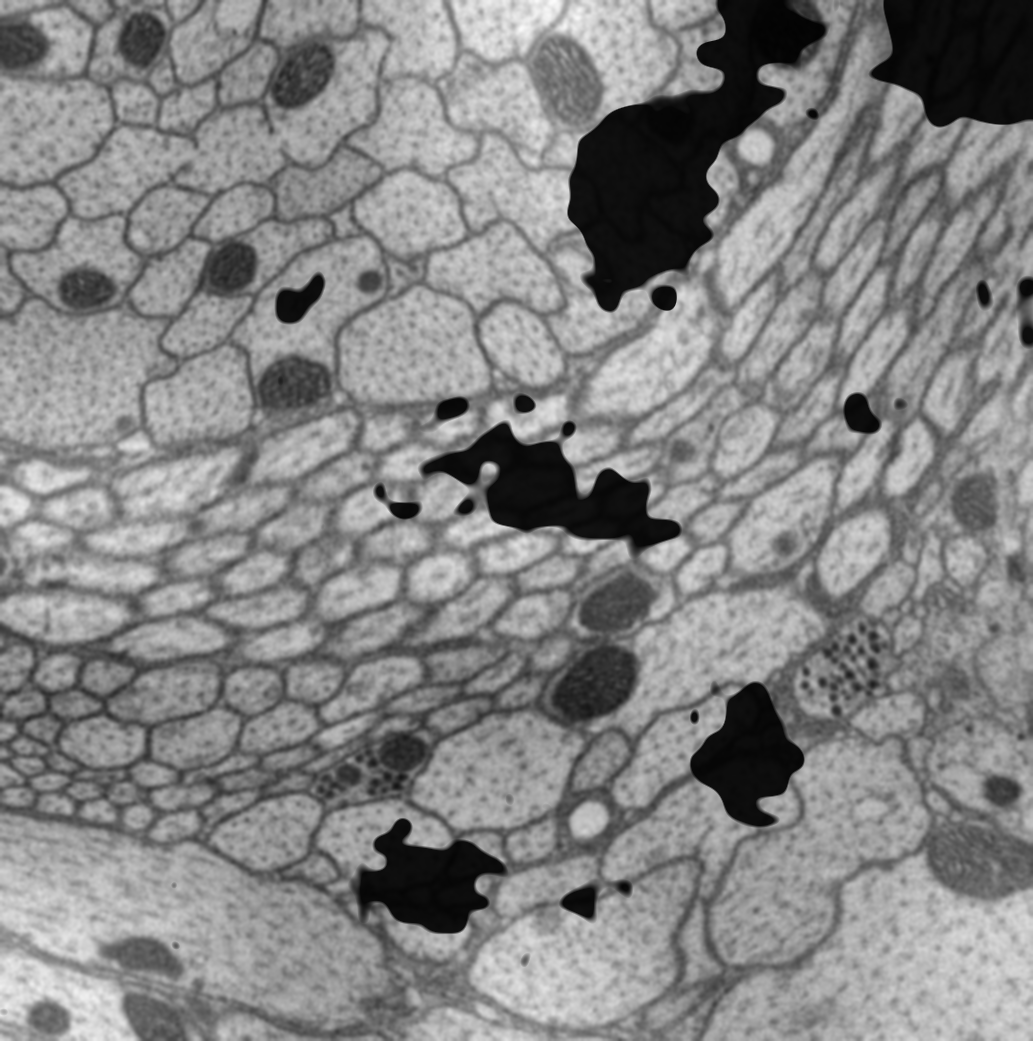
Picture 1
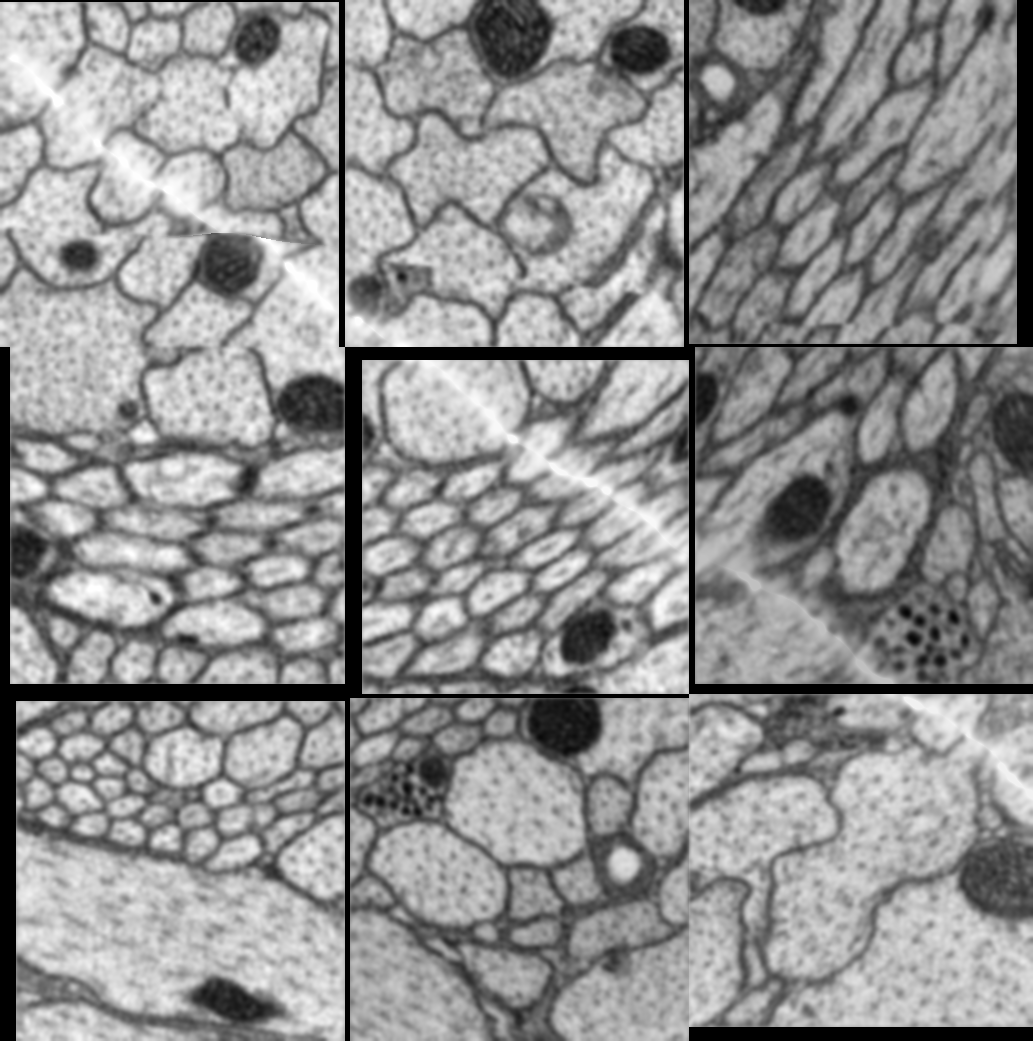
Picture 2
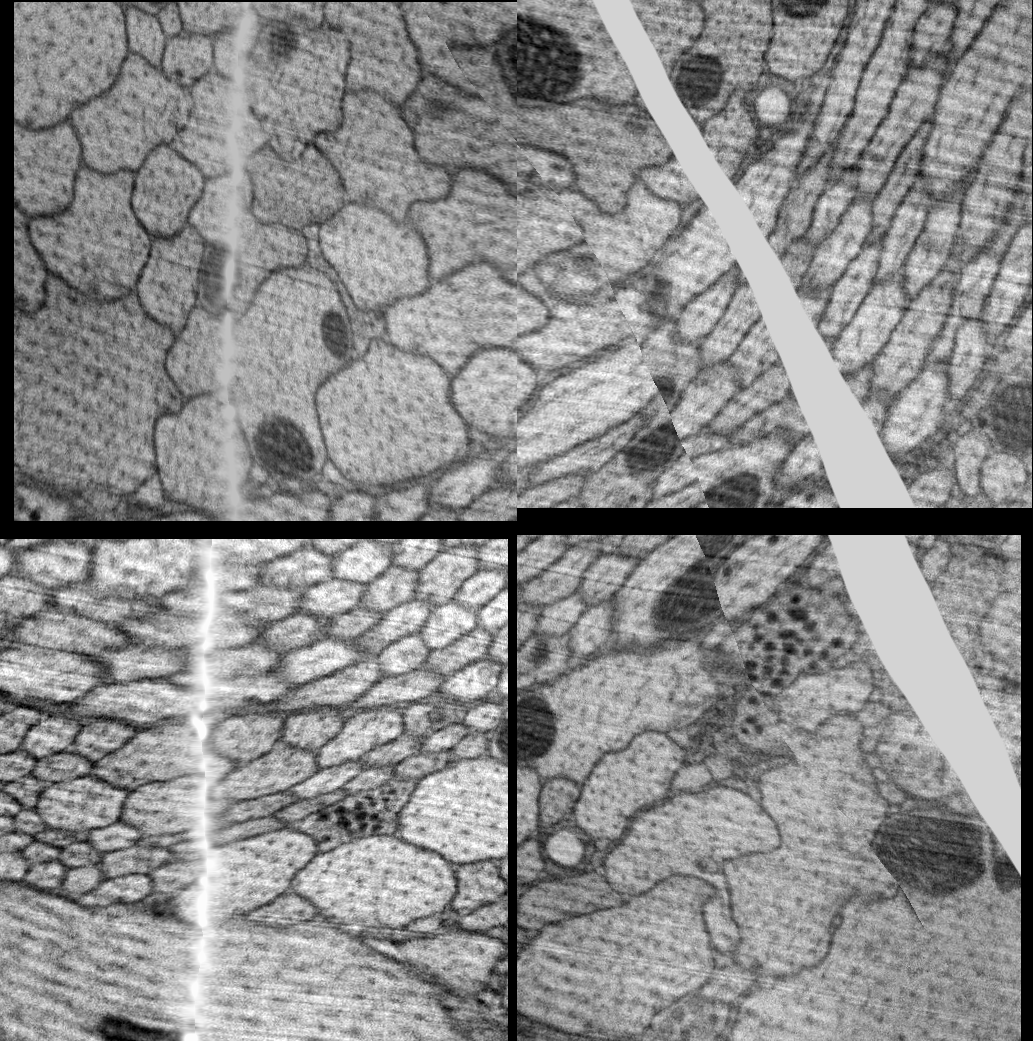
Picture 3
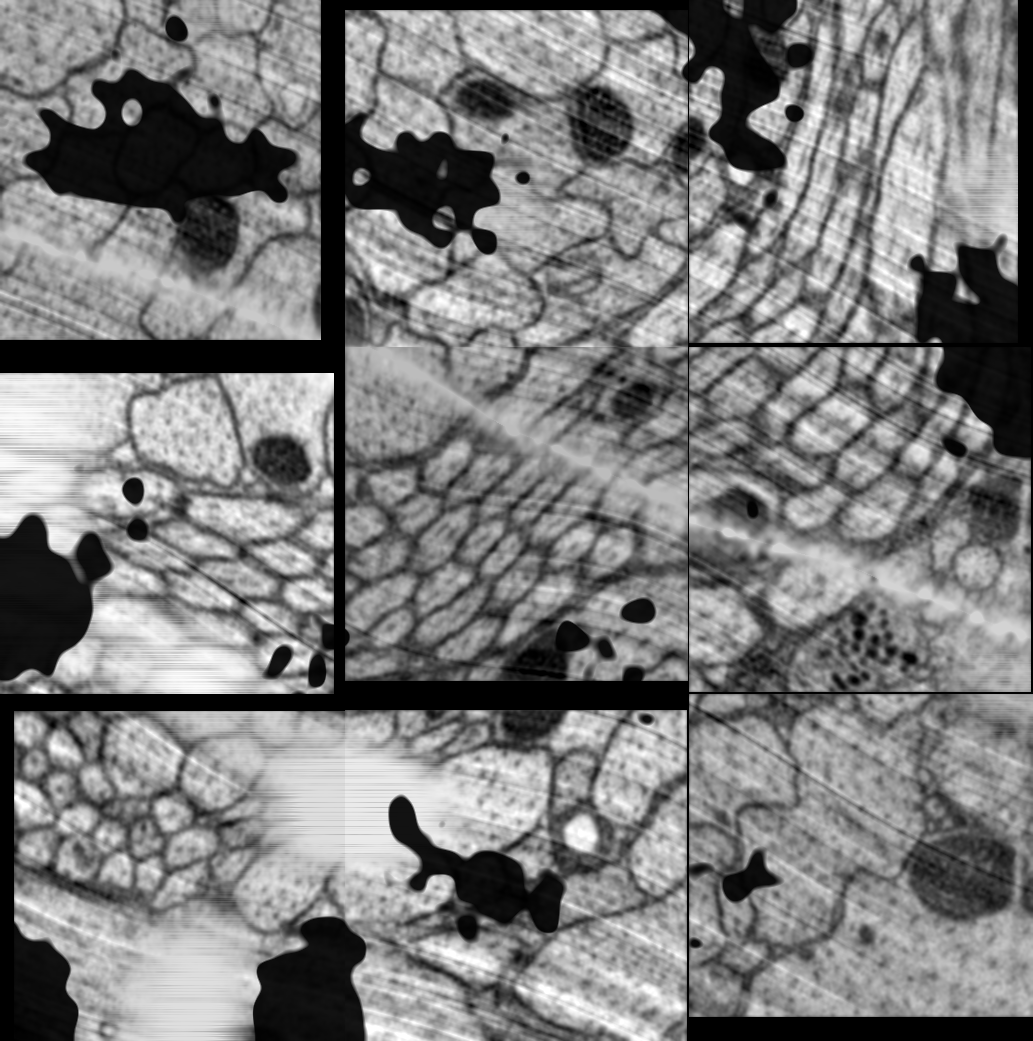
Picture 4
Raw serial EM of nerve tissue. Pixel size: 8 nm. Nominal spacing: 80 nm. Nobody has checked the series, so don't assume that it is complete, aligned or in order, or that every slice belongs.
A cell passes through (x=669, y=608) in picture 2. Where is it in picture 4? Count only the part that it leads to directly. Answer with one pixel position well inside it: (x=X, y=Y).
(x=611, y=550)

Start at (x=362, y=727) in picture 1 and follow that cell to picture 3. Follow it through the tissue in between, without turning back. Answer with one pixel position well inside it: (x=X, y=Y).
(x=324, y=782)

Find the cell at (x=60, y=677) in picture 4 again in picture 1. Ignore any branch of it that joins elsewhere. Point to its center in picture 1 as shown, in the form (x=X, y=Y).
(x=56, y=673)

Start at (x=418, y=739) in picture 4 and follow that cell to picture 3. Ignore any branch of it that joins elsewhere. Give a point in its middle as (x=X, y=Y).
(x=445, y=739)

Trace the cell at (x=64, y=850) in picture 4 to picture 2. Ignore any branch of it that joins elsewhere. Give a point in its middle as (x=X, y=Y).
(x=122, y=832)

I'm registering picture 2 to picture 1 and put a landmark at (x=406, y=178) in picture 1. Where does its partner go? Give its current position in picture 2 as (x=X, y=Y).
(x=351, y=169)

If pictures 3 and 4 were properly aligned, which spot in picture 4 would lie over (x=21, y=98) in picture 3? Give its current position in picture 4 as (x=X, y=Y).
(x=16, y=63)

